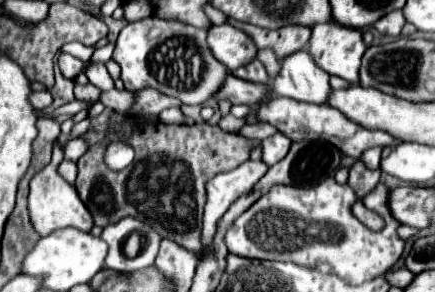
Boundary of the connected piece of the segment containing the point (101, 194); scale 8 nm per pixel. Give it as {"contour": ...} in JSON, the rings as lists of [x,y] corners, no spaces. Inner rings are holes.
{"contour":[[[111,113],[109,123],[109,129],[123,133],[123,141],[135,147],[135,163],[123,171],[111,171],[107,165],[103,165],[103,151],[107,149],[109,141],[91,145],[89,151],[77,161],[79,175],[75,187],[91,211],[95,225],[107,227],[131,215],[149,223],[161,237],[199,253],[207,179],[213,179],[217,173],[231,171],[235,165],[247,161],[251,147],[259,143],[237,133],[221,131],[217,125],[209,123],[197,123],[193,127],[165,125],[161,121],[139,121],[137,117],[119,113]]]}

